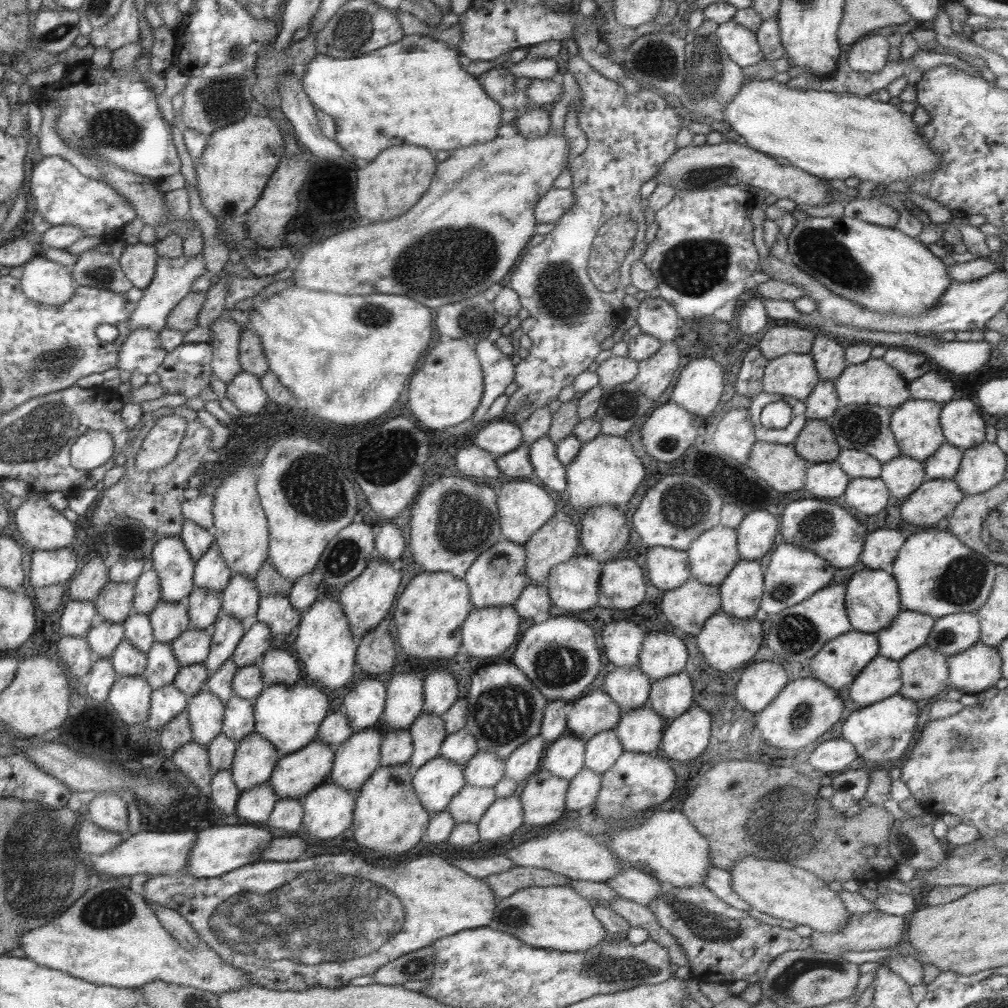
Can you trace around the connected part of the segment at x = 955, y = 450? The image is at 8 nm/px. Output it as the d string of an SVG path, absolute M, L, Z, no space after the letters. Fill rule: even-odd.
M946 441L925 460L925 469L931 479L952 479L958 472L965 449Z

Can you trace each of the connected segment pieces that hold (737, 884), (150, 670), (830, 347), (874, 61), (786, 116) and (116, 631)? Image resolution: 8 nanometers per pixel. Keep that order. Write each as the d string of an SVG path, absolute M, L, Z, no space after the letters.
M754 855L742 857L729 870L731 887L751 908L776 918L784 918L805 924L813 931L834 932L840 930L851 912L839 894L828 887L828 883L806 869L795 867L785 860L774 860Z
M155 642L147 652L147 667L143 672L152 690L173 684L176 673L180 670L172 645L169 642Z
M815 335L810 354L822 380L835 381L848 365L844 348L828 336Z
M868 34L855 42L846 56L848 66L858 72L880 72L889 62L887 37Z
M747 78L738 94L723 110L726 124L736 130L744 144L758 152L776 158L786 158L789 164L820 179L838 178L842 183L852 176L869 180L876 187L901 180L909 186L910 179L925 177L936 170L942 158L933 151L931 143L919 133L912 115L900 110L900 105L859 97L849 92L828 92L814 89L790 88L772 79Z
M102 620L88 631L86 637L98 657L111 657L116 646L124 640L125 628L123 622Z

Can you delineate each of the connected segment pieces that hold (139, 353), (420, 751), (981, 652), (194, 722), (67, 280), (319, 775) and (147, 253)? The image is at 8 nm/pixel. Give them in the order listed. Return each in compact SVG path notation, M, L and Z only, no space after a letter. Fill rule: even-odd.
M149 328L134 329L121 344L118 369L128 372L140 372L148 376L157 372L166 359L166 350L162 348L159 333Z
M424 710L414 720L409 729L413 740L413 754L409 762L412 776L415 775L418 768L422 768L430 760L436 759L440 755L442 741L447 736L444 724L441 716L428 714Z
M982 641L965 651L947 657L950 687L968 694L983 692L996 687L1002 678L1002 659L994 647Z
M206 687L190 698L187 710L194 741L206 747L222 734L225 704Z
M38 254L25 264L24 274L20 280L20 284L23 294L27 298L47 305L67 303L74 296L74 290L77 287L70 267L58 264L58 262L52 262L52 260L47 260L41 254Z
M314 739L297 751L280 759L270 777L279 798L301 800L330 778L335 760L334 747Z
M138 242L122 250L119 263L132 285L144 291L154 279L159 255L155 246Z

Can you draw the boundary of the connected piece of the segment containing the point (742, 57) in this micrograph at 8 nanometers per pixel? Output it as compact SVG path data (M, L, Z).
M734 19L719 24L715 34L727 55L741 67L752 66L764 60L757 34Z

